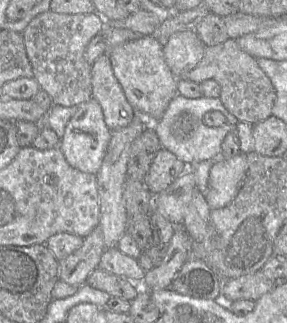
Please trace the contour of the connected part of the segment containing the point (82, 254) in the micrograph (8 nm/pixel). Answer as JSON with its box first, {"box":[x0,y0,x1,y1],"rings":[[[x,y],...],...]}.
{"box":[59,226,105,286],"rings":[[[98,226],[84,237],[83,244],[78,250],[59,261],[59,279],[72,286],[82,286],[87,282],[90,273],[98,268],[105,249],[103,233]]]}

